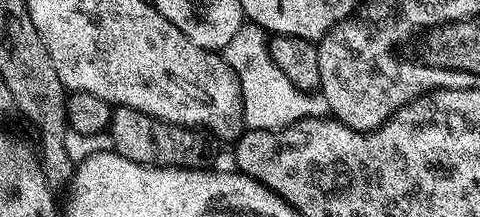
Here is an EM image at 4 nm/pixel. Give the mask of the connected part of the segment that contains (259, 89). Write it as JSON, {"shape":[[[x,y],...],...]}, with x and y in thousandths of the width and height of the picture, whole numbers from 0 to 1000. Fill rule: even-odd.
{"shape":[[[523,106],[500,120],[496,161],[471,198],[463,258],[477,323],[500,369],[500,465],[508,479],[508,558],[517,594],[598,594],[631,562],[642,521],[644,433],[625,424],[604,364],[596,364],[590,313],[567,286],[558,249],[560,157]]]}

